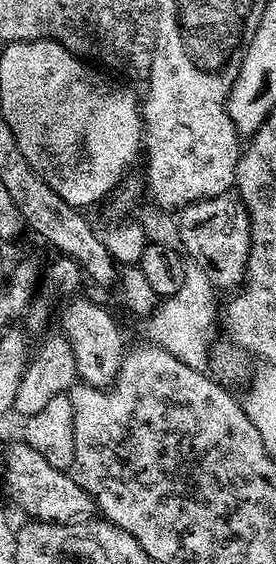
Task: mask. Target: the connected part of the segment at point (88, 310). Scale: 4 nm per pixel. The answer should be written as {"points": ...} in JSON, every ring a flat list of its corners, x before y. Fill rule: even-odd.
{"points":[[83,295,67,300,61,306,62,329,72,351,76,355,76,371,81,384,90,385,94,389,108,389,118,378,122,366,122,359,127,352,128,345,122,342,122,333,118,330,118,321,102,305,89,301]]}

